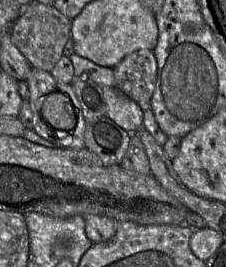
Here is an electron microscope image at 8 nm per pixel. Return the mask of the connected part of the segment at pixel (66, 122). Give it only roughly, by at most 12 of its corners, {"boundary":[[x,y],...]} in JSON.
{"boundary":[[50,92],[43,117],[58,130],[73,130],[76,115],[65,93]]}

